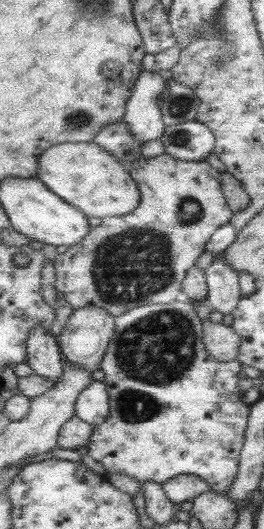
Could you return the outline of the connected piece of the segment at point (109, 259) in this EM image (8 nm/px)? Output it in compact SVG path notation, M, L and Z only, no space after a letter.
M162 153L155 157L141 157L137 162L132 163L128 167L130 174L134 177L140 193L142 194L141 203L138 208L132 213L124 216L106 217L102 222L94 227L91 227L86 238L80 243L73 244L68 247L63 253L58 253L55 261L55 269L57 272L56 288L64 294L65 300L72 308L82 308L83 306L99 306L105 308L115 317L124 314L126 311L146 306L147 304L172 304L184 298L185 290L184 282L190 268L196 266L196 260L200 258L200 254L206 251L207 244L212 238L212 235L225 224L228 224L233 219L235 212L230 208L226 196L223 193L223 178L222 173L218 172L214 166L210 166L207 161L187 161L180 160L169 154Z

